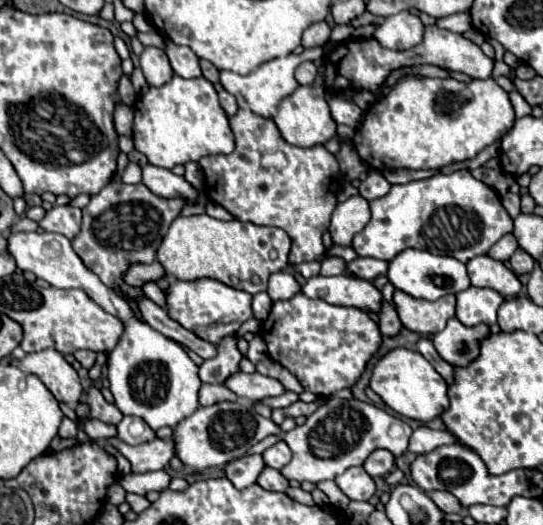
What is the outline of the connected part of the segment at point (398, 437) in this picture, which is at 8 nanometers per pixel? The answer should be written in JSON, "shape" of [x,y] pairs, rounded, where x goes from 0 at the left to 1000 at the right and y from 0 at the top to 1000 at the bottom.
{"shape":[[[615,754],[597,766],[578,789],[571,789],[556,811],[545,811],[523,827],[523,842],[538,857],[538,880],[519,891],[519,907],[549,918],[611,914],[648,888],[667,888],[692,853],[715,853],[726,872],[748,865],[755,830],[759,815],[748,804],[718,792],[689,770],[674,770],[656,758],[622,762]]]}

